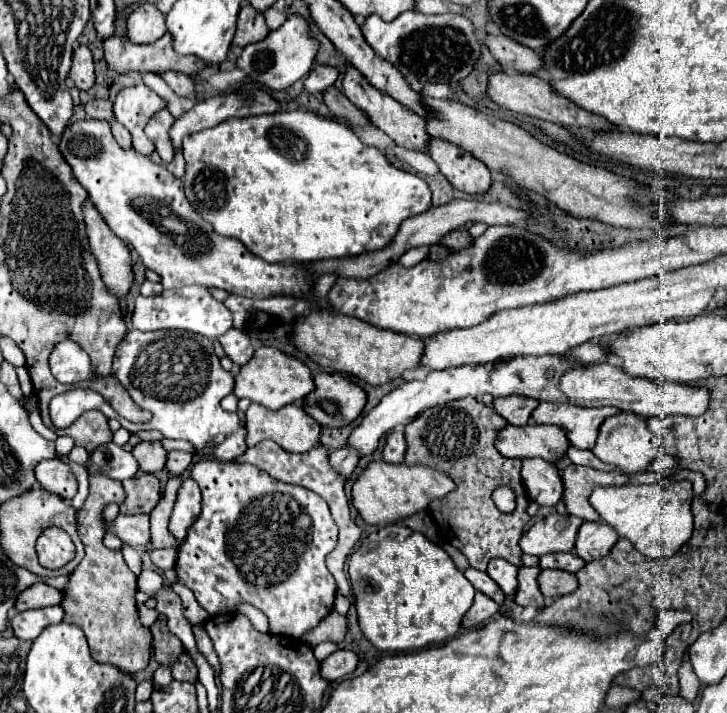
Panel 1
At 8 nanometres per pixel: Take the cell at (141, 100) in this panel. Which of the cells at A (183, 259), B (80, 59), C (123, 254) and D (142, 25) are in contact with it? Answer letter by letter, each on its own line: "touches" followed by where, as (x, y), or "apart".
A: touches (140, 153)
B: apart
C: apart
D: apart

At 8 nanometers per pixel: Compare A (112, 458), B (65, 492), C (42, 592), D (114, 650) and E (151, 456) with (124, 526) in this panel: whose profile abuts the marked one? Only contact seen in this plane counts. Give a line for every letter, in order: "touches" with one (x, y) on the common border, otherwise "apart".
A: apart
B: apart
C: apart
D: touches (103, 526)
E: apart

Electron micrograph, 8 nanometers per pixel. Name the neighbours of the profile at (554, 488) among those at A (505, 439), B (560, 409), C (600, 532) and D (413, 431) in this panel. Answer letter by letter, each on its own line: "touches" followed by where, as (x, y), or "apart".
A: touches (539, 458)
B: apart
C: apart
D: touches (523, 482)

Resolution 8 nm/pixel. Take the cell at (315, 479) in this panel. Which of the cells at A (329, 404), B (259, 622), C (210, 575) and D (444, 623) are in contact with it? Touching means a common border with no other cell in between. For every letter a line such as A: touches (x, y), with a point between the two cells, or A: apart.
A: apart
B: apart
C: touches (319, 496)
D: touches (345, 569)

